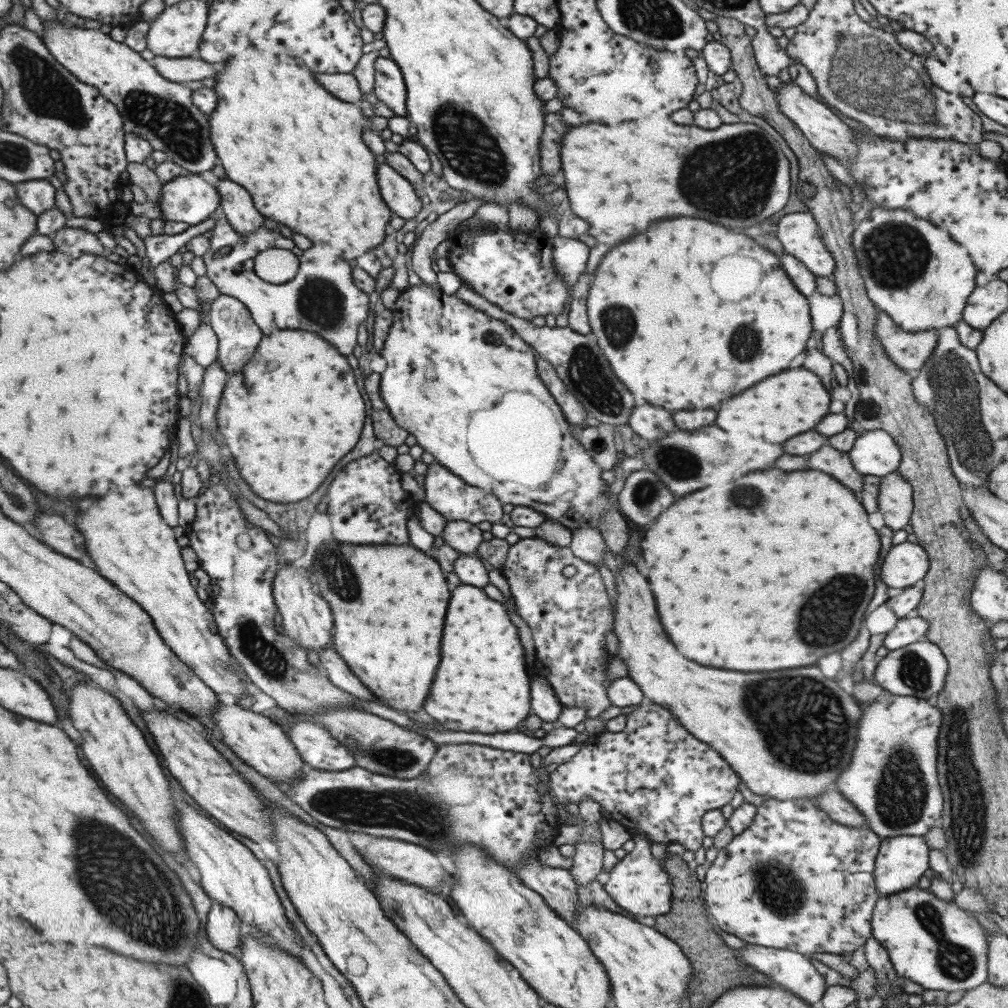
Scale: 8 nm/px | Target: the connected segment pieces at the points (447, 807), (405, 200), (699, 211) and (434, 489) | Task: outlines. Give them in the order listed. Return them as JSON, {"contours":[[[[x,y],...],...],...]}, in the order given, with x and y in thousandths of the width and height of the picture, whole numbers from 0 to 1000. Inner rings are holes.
{"contours":[[[[640,695],[621,710],[621,722],[617,726],[601,724],[580,733],[575,744],[564,755],[544,768],[544,776],[538,776],[538,770],[531,766],[524,746],[480,742],[472,738],[444,738],[437,740],[422,766],[409,774],[379,770],[355,760],[327,766],[309,762],[302,757],[295,774],[276,780],[287,794],[306,809],[337,824],[413,836],[427,843],[440,841],[443,848],[458,837],[472,837],[492,855],[502,857],[502,861],[512,865],[518,853],[533,849],[537,842],[549,836],[550,826],[557,819],[551,800],[562,802],[580,793],[591,796],[601,813],[614,815],[622,824],[640,827],[645,835],[673,836],[682,843],[691,844],[700,831],[696,812],[700,806],[715,803],[724,797],[729,787],[733,786],[731,781],[735,777],[721,754],[705,739],[686,729],[661,702]]],[[[383,162],[373,165],[373,175],[379,196],[390,212],[407,218],[417,210],[419,199],[412,191],[411,184],[405,178]]],[[[651,119],[645,123],[643,133],[633,135],[625,131],[625,123],[583,123],[567,127],[558,135],[558,169],[565,206],[584,222],[583,231],[591,236],[592,243],[585,246],[581,260],[584,282],[587,284],[591,266],[598,254],[615,236],[621,240],[639,232],[645,222],[653,218],[700,218],[720,226],[744,226],[766,212],[778,208],[784,196],[784,164],[773,141],[757,127],[742,122],[716,122],[712,127],[699,128],[690,124],[676,124],[665,119]]],[[[434,457],[423,462],[421,473],[421,496],[435,510],[438,510],[443,517],[460,516],[468,520],[476,520],[476,518],[494,519],[500,510],[498,507],[499,497],[492,491],[474,484],[474,482],[462,480],[458,474],[446,468]]]]}

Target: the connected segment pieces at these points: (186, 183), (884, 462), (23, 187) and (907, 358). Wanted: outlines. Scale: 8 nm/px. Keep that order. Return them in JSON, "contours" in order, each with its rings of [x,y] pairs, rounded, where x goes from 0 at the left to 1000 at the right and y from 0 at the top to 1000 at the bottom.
{"contours":[[[[195,172],[165,181],[158,201],[162,218],[185,220],[188,224],[208,218],[219,204],[216,188]]],[[[863,427],[849,434],[841,450],[853,470],[874,474],[889,467],[896,452],[889,438],[875,427]]],[[[48,178],[28,179],[18,183],[18,196],[34,212],[42,212],[56,204],[56,188]]],[[[874,309],[867,331],[880,353],[902,370],[908,370],[915,365],[931,343],[931,327],[897,328]]]]}

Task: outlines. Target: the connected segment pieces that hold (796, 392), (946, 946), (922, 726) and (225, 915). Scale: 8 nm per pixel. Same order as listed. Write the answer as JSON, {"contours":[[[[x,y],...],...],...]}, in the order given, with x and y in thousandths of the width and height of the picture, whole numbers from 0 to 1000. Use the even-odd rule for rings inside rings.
{"contours":[[[[780,367],[772,373],[764,373],[740,389],[720,397],[712,409],[710,421],[716,427],[736,427],[744,433],[756,433],[762,438],[780,438],[813,421],[823,407],[824,391],[812,372],[804,367]]],[[[911,879],[874,889],[865,907],[865,927],[882,946],[890,967],[901,970],[921,982],[962,982],[980,972],[980,932],[977,921],[958,903],[951,901],[946,894],[938,895],[929,889],[913,882]]],[[[873,688],[861,700],[851,718],[851,736],[841,764],[827,781],[859,811],[871,830],[913,829],[935,810],[935,786],[929,768],[931,727],[935,719],[933,702],[911,690]]],[[[211,895],[204,915],[208,937],[222,944],[238,948],[238,916],[236,906],[230,901]]]]}

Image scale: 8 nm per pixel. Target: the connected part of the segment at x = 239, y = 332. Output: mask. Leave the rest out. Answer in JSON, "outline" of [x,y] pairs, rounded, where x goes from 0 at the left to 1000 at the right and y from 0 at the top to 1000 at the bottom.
{"outline":[[[216,294],[209,301],[209,308],[205,312],[206,321],[212,326],[216,334],[216,354],[215,359],[220,361],[220,365],[226,372],[230,369],[240,369],[240,365],[244,362],[255,349],[258,337],[262,332],[258,325],[252,320],[249,311],[245,305],[238,299],[228,294]]]}

